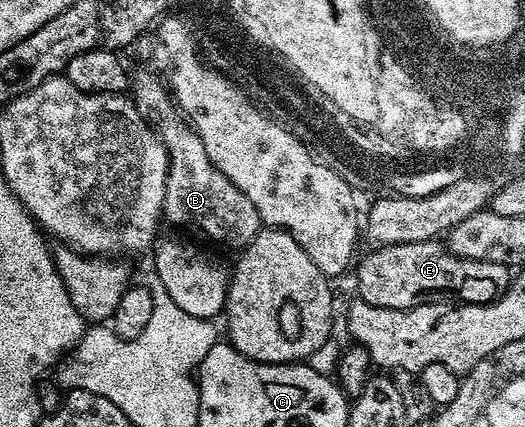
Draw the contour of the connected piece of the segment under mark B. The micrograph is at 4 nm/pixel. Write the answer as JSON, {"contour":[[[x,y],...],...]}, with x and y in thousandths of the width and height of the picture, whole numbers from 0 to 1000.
{"contour":[[[272,180],[259,199],[255,192],[253,218],[255,208],[257,253],[318,347],[318,445],[310,468],[310,508],[356,536],[381,536],[402,564],[442,574],[448,588],[461,585],[493,548],[497,520],[490,485],[482,485],[470,459],[398,372],[390,335],[383,335],[370,302],[345,272],[309,187]]]}

